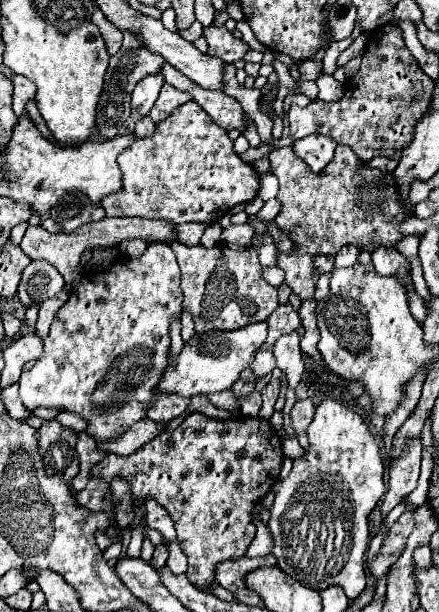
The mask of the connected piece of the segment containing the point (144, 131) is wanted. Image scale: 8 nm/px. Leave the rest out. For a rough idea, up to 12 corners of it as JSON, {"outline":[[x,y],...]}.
{"outline":[[142,117],[136,123],[138,137],[152,137],[156,125],[150,117]]}

